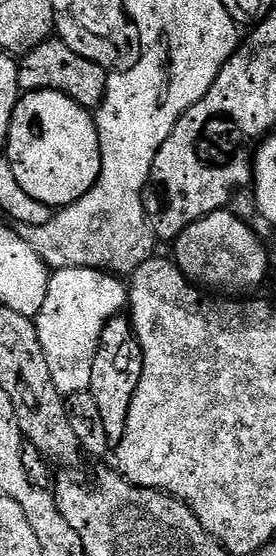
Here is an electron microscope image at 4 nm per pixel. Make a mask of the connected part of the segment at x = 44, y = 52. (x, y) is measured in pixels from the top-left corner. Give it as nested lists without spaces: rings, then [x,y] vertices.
[[[61,38],[45,40],[36,50],[27,52],[18,60],[20,70],[20,86],[27,92],[63,92],[72,98],[81,108],[97,110],[106,97],[108,73],[106,69],[96,66],[96,62],[88,62],[76,50],[67,46]]]

